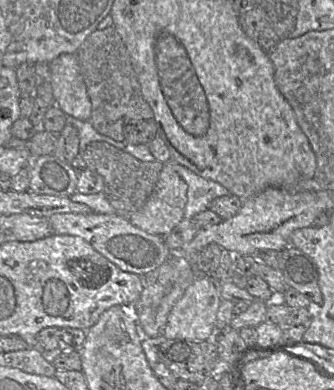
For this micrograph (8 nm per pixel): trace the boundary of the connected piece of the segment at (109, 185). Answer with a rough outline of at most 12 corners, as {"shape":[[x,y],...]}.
{"shape":[[103,141],[82,153],[116,213],[146,203],[164,164]]}

